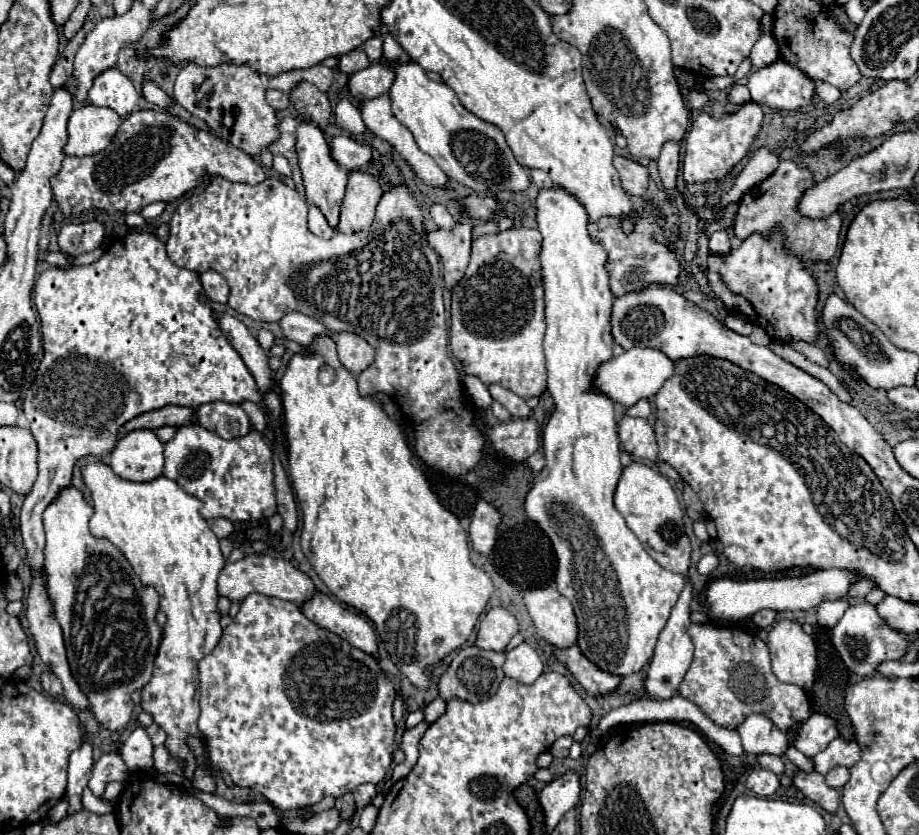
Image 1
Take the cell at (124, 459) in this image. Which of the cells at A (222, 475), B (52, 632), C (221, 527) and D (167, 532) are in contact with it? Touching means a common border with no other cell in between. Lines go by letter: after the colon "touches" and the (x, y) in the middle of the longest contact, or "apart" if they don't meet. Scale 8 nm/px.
A: touches (163, 458)
B: touches (113, 448)
C: apart
D: touches (129, 480)

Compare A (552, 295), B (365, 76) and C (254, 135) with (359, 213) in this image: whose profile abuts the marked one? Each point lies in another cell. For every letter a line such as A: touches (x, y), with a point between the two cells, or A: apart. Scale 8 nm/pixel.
A: apart
B: apart
C: apart

